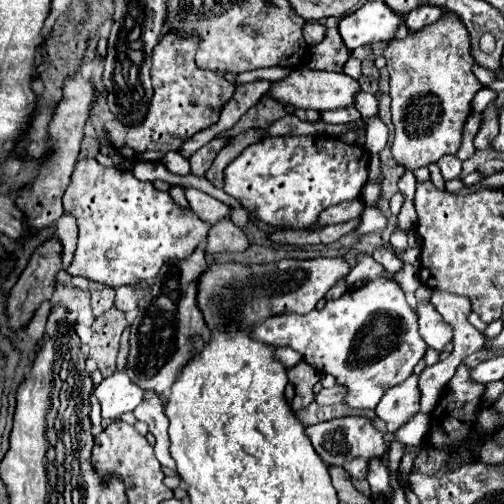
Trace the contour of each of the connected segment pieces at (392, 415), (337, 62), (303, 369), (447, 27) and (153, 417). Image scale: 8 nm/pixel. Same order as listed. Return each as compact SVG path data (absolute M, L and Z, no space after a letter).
M411 374L405 382L389 388L383 394L381 404L377 404L375 412L381 420L387 422L389 434L393 434L403 424L403 420L419 412L419 398L421 398L421 390L419 390L417 374Z
M337 28L327 30L327 38L311 50L311 60L307 68L311 70L333 70L343 72L343 66L349 58L349 50L343 44Z
M299 362L297 366L289 368L289 382L295 384L295 398L293 398L293 412L305 410L313 400L313 384L319 382L319 374L313 372L313 368L309 368L309 364Z
M445 12L437 22L421 28L419 32L413 32L409 34L407 38L403 40L391 40L387 44L387 48L383 50L383 56L387 60L387 70L389 70L389 84L391 84L391 90L389 90L389 96L391 96L391 114L393 114L393 126L395 126L395 134L393 134L393 156L397 160L397 164L405 166L409 164L409 168L419 168L419 166L431 166L435 164L441 156L445 154L457 154L459 146L461 146L461 140L463 140L463 124L465 120L469 118L471 114L471 100L475 98L475 94L483 88L481 82L475 78L475 74L471 72L475 60L473 60L473 54L471 54L471 38L469 38L469 32L467 32L467 26L463 24L463 20L455 14L455 12Z
M145 390L143 402L133 410L137 420L143 420L149 426L149 432L157 438L155 444L155 456L161 462L161 466L175 470L175 464L169 456L169 446L167 446L167 426L169 420L163 412L163 400L155 390Z

